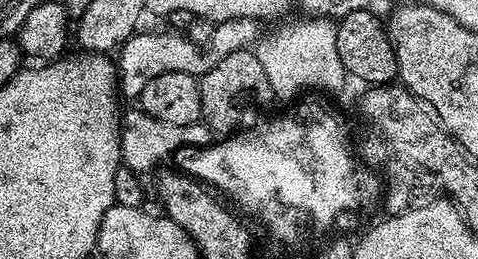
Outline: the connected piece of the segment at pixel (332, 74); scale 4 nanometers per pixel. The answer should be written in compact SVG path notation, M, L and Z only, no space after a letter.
M307 16L302 20L304 22L291 22L288 26L283 26L280 30L273 31L268 38L266 35L257 46L261 68L265 68L265 76L269 76L269 84L280 103L282 101L292 101L291 103L294 103L303 94L301 93L302 90L309 90L305 92L339 90L343 86L343 81L348 81L349 78L348 72L341 62L340 53L337 50L338 25L326 16Z

